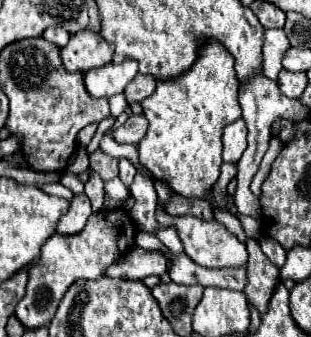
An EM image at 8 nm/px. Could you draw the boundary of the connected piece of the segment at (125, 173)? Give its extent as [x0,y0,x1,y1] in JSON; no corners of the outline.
[120,158,136,184]

